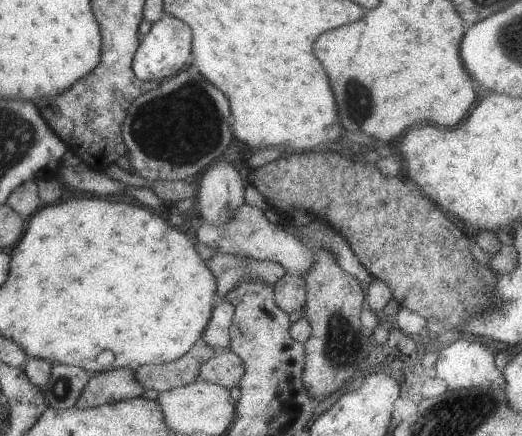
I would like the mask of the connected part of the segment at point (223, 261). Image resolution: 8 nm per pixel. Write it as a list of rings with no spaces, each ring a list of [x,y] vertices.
[[[214,252],[204,263],[215,277],[214,297],[217,302],[244,280],[260,280],[272,286],[286,273],[276,262],[244,259],[220,252]]]

